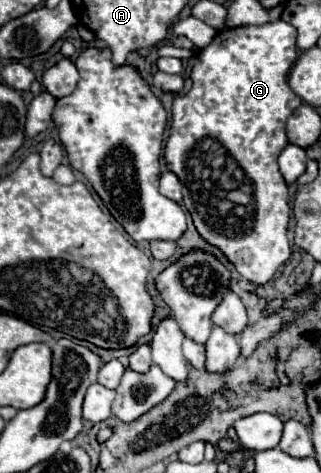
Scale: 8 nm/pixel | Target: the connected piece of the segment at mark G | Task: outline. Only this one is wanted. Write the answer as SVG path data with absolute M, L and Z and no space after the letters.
M283 19L265 25L221 29L217 37L197 53L191 69L191 89L173 101L171 133L165 143L167 169L173 171L183 185L183 203L193 217L195 229L235 265L241 277L255 285L269 283L275 271L291 257L287 239L291 209L277 157L289 143L285 121L301 105L301 99L287 83L287 75L297 59L295 39L297 29Z

